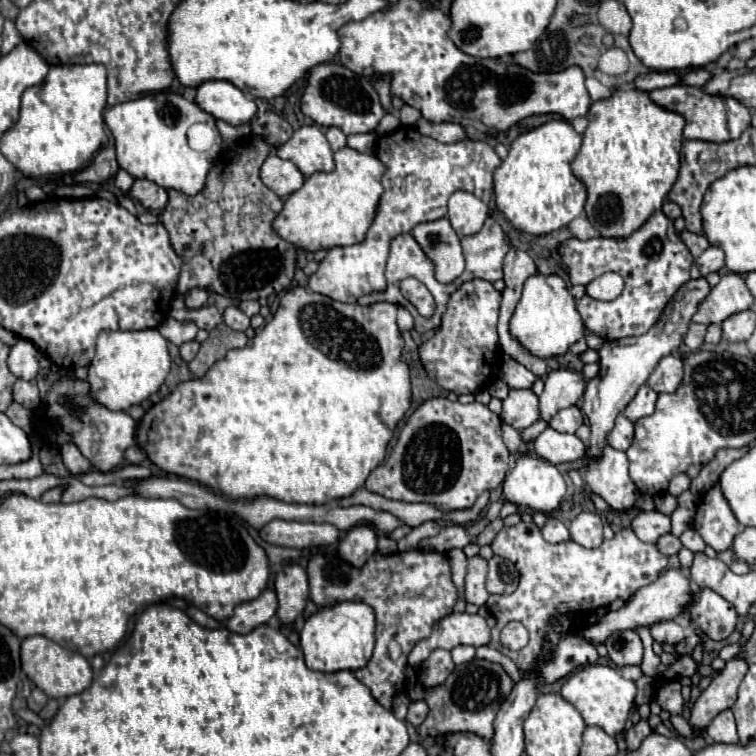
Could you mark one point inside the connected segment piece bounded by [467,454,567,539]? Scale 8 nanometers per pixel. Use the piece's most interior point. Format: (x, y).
(535, 483)

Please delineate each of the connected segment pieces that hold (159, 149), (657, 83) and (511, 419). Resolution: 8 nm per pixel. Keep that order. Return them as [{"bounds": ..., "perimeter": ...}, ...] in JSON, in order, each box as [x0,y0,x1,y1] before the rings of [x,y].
[{"bounds":[103,92,221,194],"perimeter":[[[165,92],[165,108],[155,96],[141,96],[107,108],[103,120],[115,138],[119,168],[127,170],[133,178],[155,182],[165,190],[173,188],[185,194],[201,192],[205,176],[221,152],[221,138],[217,138],[213,148],[207,152],[195,152],[187,146],[189,126],[195,122],[215,122],[215,118],[175,92]]]},{"bounds":[633,72,679,92],"perimeter":[[[647,72],[633,80],[635,88],[641,92],[651,92],[655,88],[667,88],[679,82],[679,76],[673,72]]]},{"bounds":[505,390,539,430],"perimeter":[[[511,390],[505,402],[505,422],[515,430],[525,430],[539,420],[539,398],[531,390]]]}]

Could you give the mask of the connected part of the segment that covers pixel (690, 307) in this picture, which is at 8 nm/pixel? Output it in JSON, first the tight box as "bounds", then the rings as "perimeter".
{"bounds":[583,278,711,456],"perimeter":[[[705,278],[687,282],[673,296],[669,314],[663,314],[659,318],[659,322],[649,328],[647,334],[643,334],[639,338],[635,336],[635,338],[621,338],[621,340],[605,342],[601,346],[601,350],[599,350],[601,370],[599,370],[597,378],[593,378],[587,384],[585,394],[583,394],[583,412],[591,420],[591,440],[589,440],[589,448],[587,448],[589,456],[599,456],[601,454],[601,448],[607,444],[605,438],[611,432],[617,414],[621,410],[625,410],[625,406],[633,400],[637,390],[647,382],[649,374],[657,368],[659,360],[663,356],[669,356],[671,352],[679,350],[679,346],[683,344],[683,338],[689,330],[693,314],[699,310],[699,304],[709,296],[709,290],[711,288],[709,288]]]}

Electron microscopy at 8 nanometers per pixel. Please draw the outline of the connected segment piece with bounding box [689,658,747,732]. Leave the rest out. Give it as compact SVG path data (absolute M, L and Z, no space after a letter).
M729 660L719 676L701 692L697 702L691 708L689 724L695 732L707 728L707 724L723 710L731 708L737 700L737 688L747 672L747 664L743 660Z

